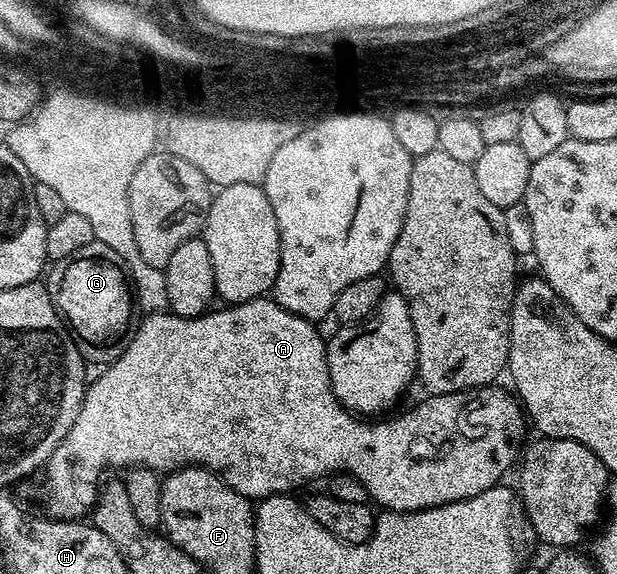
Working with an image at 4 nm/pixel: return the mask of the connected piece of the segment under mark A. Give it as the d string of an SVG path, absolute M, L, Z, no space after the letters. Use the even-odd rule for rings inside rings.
M269 296L252 298L250 302L229 304L221 309L225 310L213 308L199 315L198 318L184 318L172 312L145 314L138 321L135 340L131 340L131 344L127 344L122 354L102 369L105 371L94 382L92 379L88 383L81 411L79 416L75 416L75 424L71 424L67 436L63 436L63 440L57 445L55 452L44 467L44 513L48 517L54 520L84 519L97 504L99 487L102 485L101 477L104 476L105 470L111 469L112 466L144 468L158 472L182 470L185 466L202 466L212 474L220 476L228 486L235 488L235 492L239 492L244 498L250 500L269 498L273 494L297 492L293 490L315 481L316 478L325 480L340 472L354 478L364 488L366 495L378 507L382 506L380 508L382 511L395 514L410 514L416 510L439 508L443 504L479 496L479 492L486 492L492 486L498 485L504 479L501 477L512 466L514 469L519 458L519 447L522 445L521 437L525 434L525 426L527 427L527 418L520 401L508 389L507 391L500 390L500 385L494 384L480 386L477 390L460 390L450 394L425 396L425 399L414 410L409 410L406 414L399 415L398 418L389 418L386 422L362 420L346 410L333 395L325 351L327 342L324 337L321 339L320 332L313 327L316 325L310 319L300 318L287 312Z

